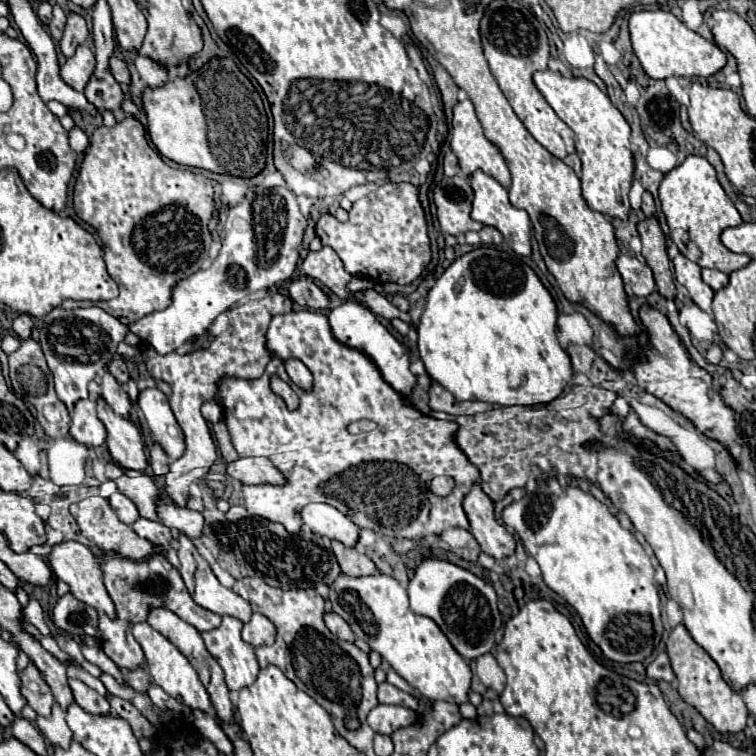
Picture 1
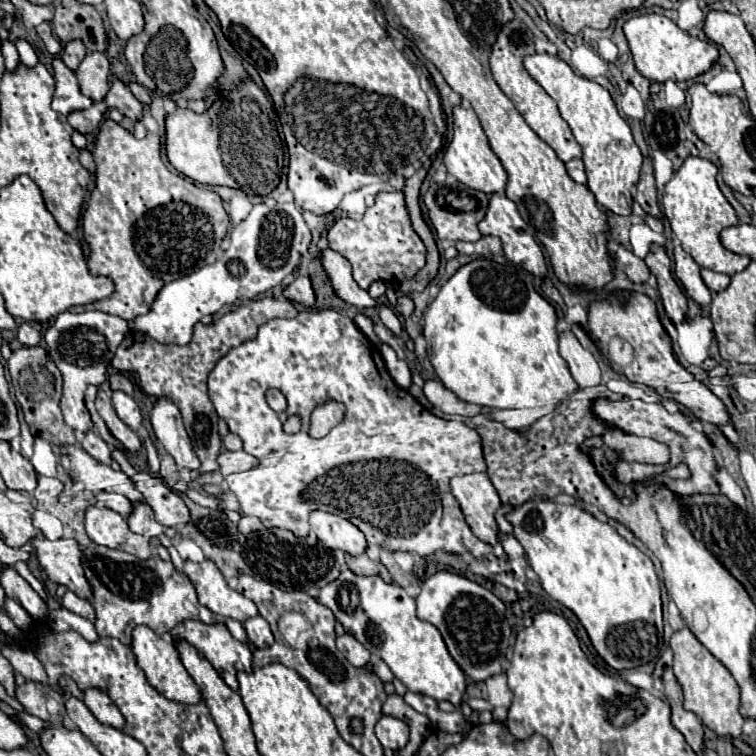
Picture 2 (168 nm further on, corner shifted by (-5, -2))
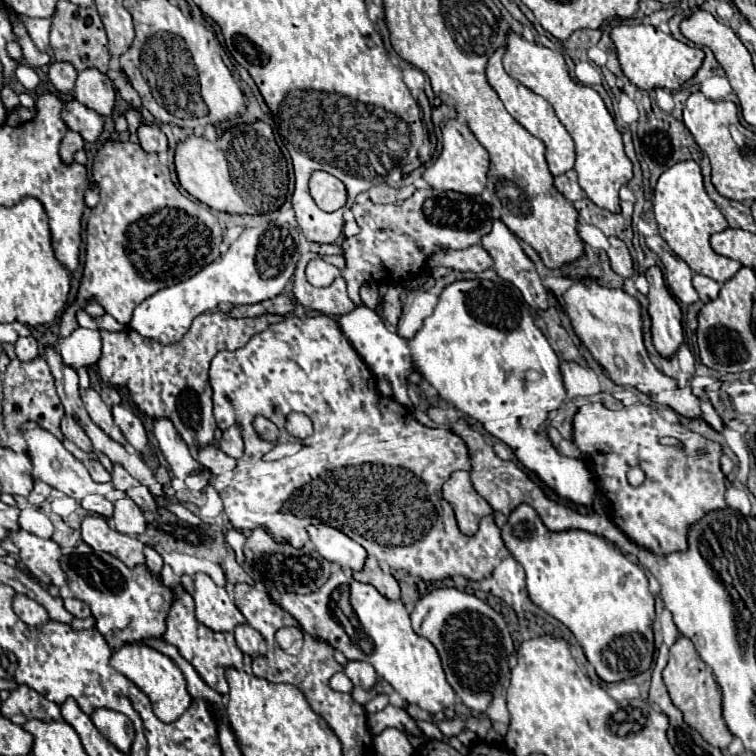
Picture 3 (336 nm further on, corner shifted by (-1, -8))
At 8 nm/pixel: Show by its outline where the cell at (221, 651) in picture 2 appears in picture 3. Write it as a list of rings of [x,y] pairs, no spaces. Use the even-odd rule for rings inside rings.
[[[183,589],[177,591],[177,601],[171,605],[171,611],[169,611],[169,617],[167,617],[167,631],[163,635],[163,641],[167,641],[169,645],[175,645],[179,649],[179,653],[183,655],[183,659],[187,659],[195,667],[199,677],[211,689],[215,689],[221,697],[227,697],[229,687],[227,687],[227,679],[225,679],[225,669],[227,667],[241,669],[243,667],[243,653],[237,647],[233,633],[213,631],[207,625],[197,621],[193,599]]]

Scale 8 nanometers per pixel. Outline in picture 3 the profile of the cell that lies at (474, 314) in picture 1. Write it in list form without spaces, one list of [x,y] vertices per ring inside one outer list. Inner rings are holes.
[[[461,279],[447,285],[439,295],[437,307],[423,321],[423,327],[413,341],[405,341],[399,335],[391,333],[381,321],[381,317],[373,309],[363,305],[339,317],[339,325],[376,379],[391,381],[393,397],[401,405],[405,405],[405,408],[413,410],[408,396],[407,375],[413,369],[417,369],[447,403],[461,409],[465,415],[481,421],[491,435],[505,441],[513,449],[515,457],[527,469],[535,471],[549,487],[553,487],[559,497],[565,497],[581,505],[593,503],[595,481],[585,461],[563,457],[551,445],[547,435],[539,433],[539,425],[547,419],[551,409],[557,409],[567,399],[567,391],[563,387],[563,379],[559,373],[559,359],[553,347],[549,345],[547,337],[535,325],[535,319],[531,317],[527,303],[523,303],[523,297],[519,295],[517,287],[507,283],[493,283],[485,279]]]

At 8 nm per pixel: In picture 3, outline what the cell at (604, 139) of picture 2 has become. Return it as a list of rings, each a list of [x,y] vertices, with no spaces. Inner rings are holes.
[[[513,31],[507,33],[507,53],[503,57],[503,67],[513,79],[521,81],[525,87],[545,97],[553,105],[559,121],[565,125],[565,129],[575,141],[575,171],[579,175],[581,189],[597,207],[603,207],[611,213],[619,213],[619,189],[633,177],[633,165],[625,155],[621,133],[617,131],[615,121],[599,93],[587,85],[575,83],[569,77],[561,51],[551,51],[543,45],[533,45],[523,37],[515,35]]]

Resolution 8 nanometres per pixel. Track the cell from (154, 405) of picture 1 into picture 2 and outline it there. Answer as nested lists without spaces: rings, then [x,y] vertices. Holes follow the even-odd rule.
[[[159,399],[151,411],[151,425],[159,443],[167,449],[167,453],[175,459],[177,467],[183,469],[199,469],[201,461],[197,459],[191,439],[183,427],[181,413],[177,405],[167,399]]]

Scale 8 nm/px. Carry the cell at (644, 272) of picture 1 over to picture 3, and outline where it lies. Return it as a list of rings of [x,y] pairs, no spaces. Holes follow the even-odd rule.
[[[609,237],[609,243],[611,243],[611,247],[609,247],[607,255],[609,255],[611,269],[621,277],[633,277],[635,269],[633,269],[633,261],[631,261],[627,245],[617,237]]]

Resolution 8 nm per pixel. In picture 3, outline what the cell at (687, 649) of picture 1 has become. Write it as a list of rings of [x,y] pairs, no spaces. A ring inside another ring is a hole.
[[[679,637],[673,643],[673,647],[669,649],[669,663],[663,669],[663,681],[667,685],[671,701],[681,709],[685,723],[699,731],[707,743],[725,749],[733,741],[731,731],[727,731],[727,725],[723,723],[723,697],[719,685],[713,677],[713,671],[703,663],[699,653],[695,651],[691,639]]]

